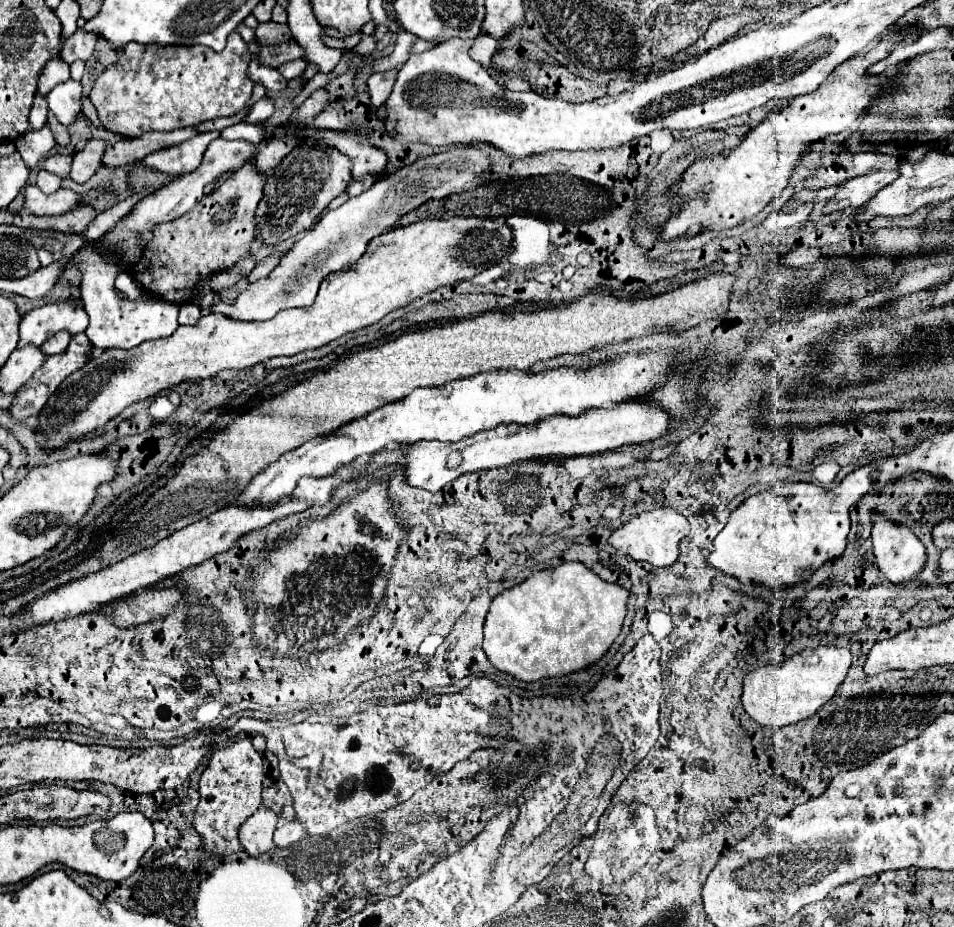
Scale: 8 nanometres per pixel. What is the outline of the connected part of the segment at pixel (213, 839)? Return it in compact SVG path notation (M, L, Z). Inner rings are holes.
M237 740L213 750L209 766L199 780L201 802L193 818L193 826L201 834L205 850L217 856L243 850L237 840L237 830L261 805L261 780L263 760L249 740Z

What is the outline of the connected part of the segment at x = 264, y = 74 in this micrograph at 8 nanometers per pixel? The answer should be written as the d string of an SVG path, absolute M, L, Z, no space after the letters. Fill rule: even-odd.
M249 44L249 52L251 52L251 62L249 63L249 78L253 82L263 84L267 88L267 92L281 92L287 88L287 80L281 76L277 69L269 66L263 66L257 54L261 47L258 44Z

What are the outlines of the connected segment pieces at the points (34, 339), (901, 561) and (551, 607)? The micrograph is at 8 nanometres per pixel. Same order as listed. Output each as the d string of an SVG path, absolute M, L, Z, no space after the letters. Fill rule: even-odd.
M65 298L59 302L51 302L27 312L21 320L19 332L19 348L25 344L43 344L57 332L69 332L71 336L85 332L87 314L83 310L81 300Z
M873 510L873 532L871 532L871 540L873 540L873 554L875 554L875 562L881 570L881 574L891 580L891 582L903 582L903 580L911 580L917 576L917 572L923 568L925 564L925 546L923 542L905 526L905 524L897 524L885 516L881 516L881 512Z
M563 562L503 590L485 618L483 650L489 662L523 682L563 676L597 662L619 636L629 590L601 580L581 562Z

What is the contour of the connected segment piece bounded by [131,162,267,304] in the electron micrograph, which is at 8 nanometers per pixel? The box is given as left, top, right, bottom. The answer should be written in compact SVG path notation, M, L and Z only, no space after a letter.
M253 162L243 164L237 172L229 174L211 194L205 194L201 202L189 210L187 214L179 216L177 220L159 224L153 232L153 238L149 244L145 244L145 252L141 256L141 262L135 264L133 268L133 278L149 292L163 296L163 300L173 302L173 304L189 304L191 302L191 290L199 282L203 274L213 274L217 270L231 268L239 258L243 258L251 250L251 242L255 240L255 212L257 206L263 198L263 188L265 188L267 176L261 174Z

